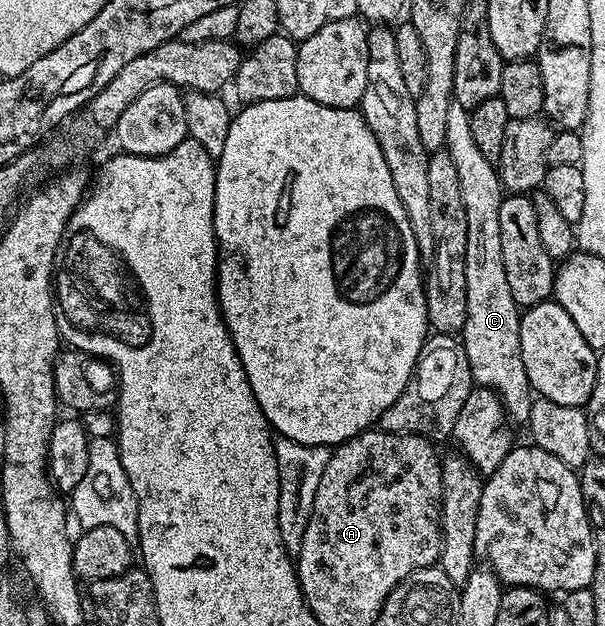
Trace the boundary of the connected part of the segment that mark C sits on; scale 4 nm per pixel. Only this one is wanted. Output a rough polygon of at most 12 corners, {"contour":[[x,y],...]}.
{"contour":[[453,102],[444,148],[466,206],[466,322],[473,381],[513,425],[533,393],[522,309],[502,266],[497,165]]}

